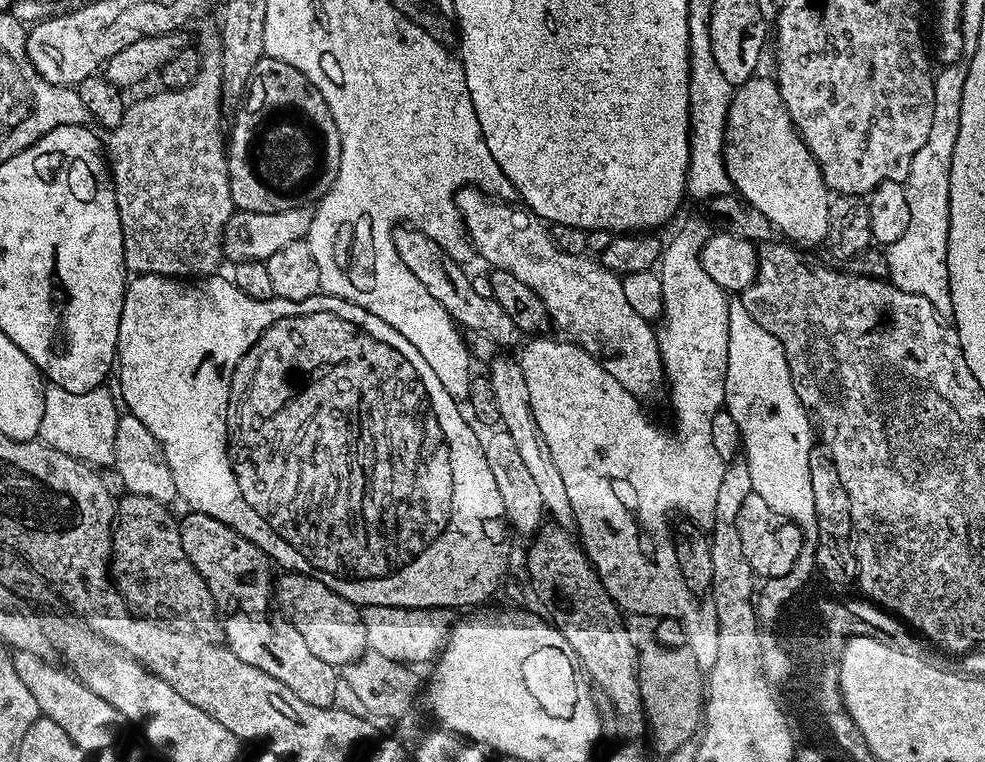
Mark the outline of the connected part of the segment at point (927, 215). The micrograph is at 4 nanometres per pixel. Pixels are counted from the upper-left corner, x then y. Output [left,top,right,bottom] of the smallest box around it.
[884,62,967,315]

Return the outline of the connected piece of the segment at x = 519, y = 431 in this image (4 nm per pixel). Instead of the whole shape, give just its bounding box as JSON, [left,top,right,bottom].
[486,355,577,529]

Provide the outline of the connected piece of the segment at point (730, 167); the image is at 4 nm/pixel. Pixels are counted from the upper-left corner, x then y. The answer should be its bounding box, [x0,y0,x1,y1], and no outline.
[724,74,831,244]

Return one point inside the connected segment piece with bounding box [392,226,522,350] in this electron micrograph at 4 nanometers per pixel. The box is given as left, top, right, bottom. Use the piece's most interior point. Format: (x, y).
(444, 280)

